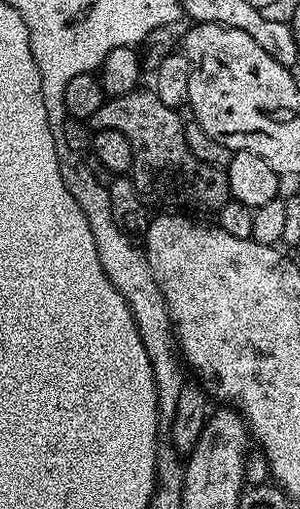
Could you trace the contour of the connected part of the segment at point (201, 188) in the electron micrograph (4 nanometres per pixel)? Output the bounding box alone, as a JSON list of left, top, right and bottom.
[90,88,232,212]

